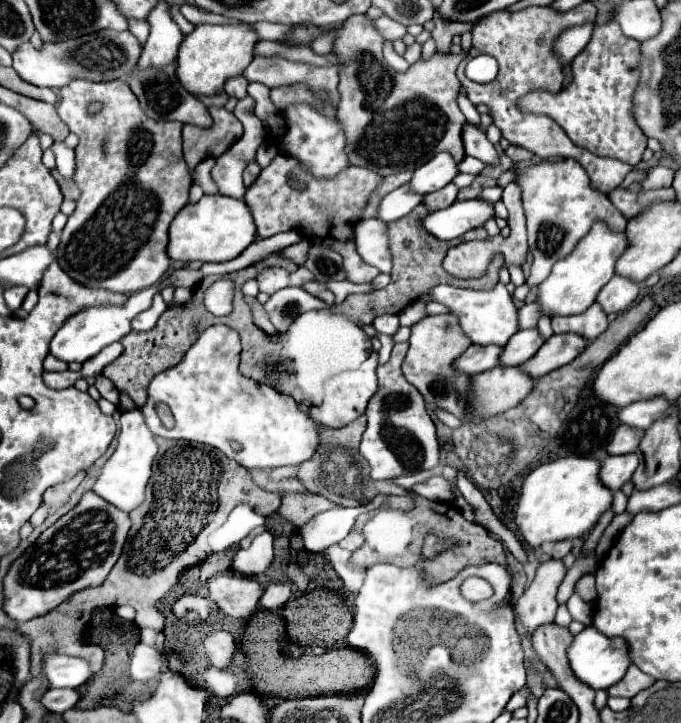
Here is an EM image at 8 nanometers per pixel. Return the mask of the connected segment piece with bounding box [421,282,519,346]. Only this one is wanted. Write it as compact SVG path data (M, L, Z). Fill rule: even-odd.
M497 282L491 290L471 290L471 288L455 288L455 286L435 286L429 294L421 298L423 302L441 302L453 310L459 318L463 332L471 338L473 344L497 344L505 346L507 340L519 330L517 306L513 304L505 284Z

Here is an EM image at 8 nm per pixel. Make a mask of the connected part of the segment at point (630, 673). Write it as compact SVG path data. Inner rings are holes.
M631 666L625 674L625 678L621 682L617 682L615 686L609 688L609 696L625 696L625 698L633 698L635 694L639 694L639 690L645 690L647 686L651 686L651 682L655 682L651 676L643 674L637 666Z

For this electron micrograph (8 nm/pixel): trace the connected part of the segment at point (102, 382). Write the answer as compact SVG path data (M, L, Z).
M99 376L99 378L95 380L95 388L99 390L99 394L101 394L103 398L107 398L109 402L113 402L113 404L117 406L117 394L115 394L115 386L113 386L111 380L107 380L105 376Z

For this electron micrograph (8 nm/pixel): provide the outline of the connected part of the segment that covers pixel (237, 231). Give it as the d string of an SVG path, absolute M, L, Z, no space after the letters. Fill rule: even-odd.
M221 194L203 196L197 204L187 204L171 222L167 254L181 262L225 262L237 258L253 240L257 228L251 208L245 200L227 198Z

